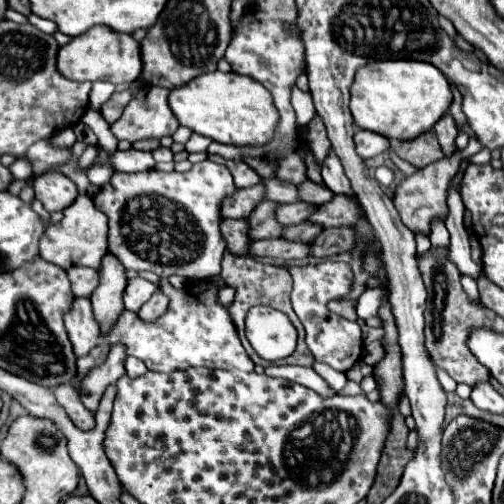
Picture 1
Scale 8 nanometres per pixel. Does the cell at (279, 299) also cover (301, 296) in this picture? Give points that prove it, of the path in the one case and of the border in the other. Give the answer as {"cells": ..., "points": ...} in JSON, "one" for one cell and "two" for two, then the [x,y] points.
{"cells":"two","points":[[285,266],[292,278],[292,292],[290,295],[292,307],[304,326],[306,345],[309,347],[310,353],[313,353],[316,361]]}

